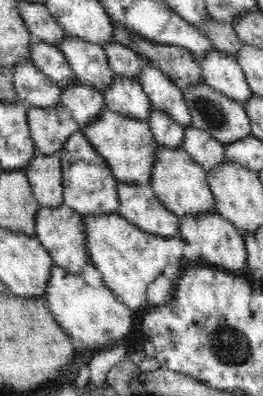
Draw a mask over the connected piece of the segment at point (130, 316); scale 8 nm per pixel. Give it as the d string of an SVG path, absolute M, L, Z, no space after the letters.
M55 265L48 280L46 296L43 297L50 307L56 323L68 333L75 343L89 349L104 349L112 345L124 344L126 336L134 328L134 315L131 309L116 299L106 285L88 285L79 274L68 272Z

